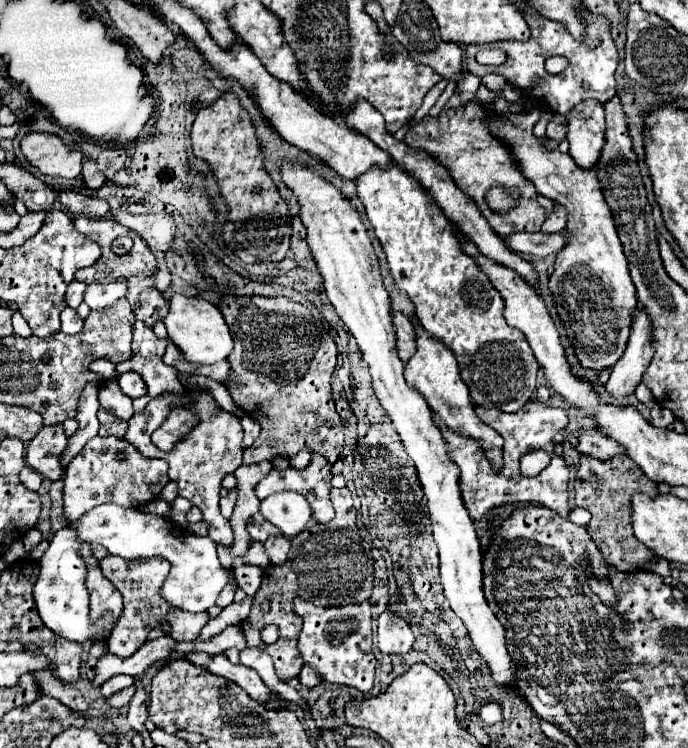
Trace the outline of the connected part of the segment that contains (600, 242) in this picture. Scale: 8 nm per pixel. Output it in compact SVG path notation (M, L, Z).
M540 110L512 114L506 120L492 120L490 128L500 140L510 144L520 170L532 180L536 190L546 198L564 204L568 210L566 228L570 232L570 242L556 256L550 290L580 364L584 368L602 370L614 366L626 348L630 312L636 306L636 288L596 172L580 168L570 154L546 150L532 132L538 118Z

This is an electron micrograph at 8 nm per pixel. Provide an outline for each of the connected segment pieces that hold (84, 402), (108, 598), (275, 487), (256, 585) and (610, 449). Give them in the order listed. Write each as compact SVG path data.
M88 382L82 396L80 396L80 402L78 402L78 414L76 414L76 420L80 424L78 432L68 440L68 446L62 454L62 464L68 464L72 456L76 456L84 444L98 434L98 418L96 418L96 412L98 412L98 386L96 382Z
M88 542L80 544L80 554L82 554L82 558L86 562L86 568L88 568L86 586L88 586L88 592L90 592L90 614L92 614L92 618L98 618L108 610L114 614L114 618L118 618L122 614L120 592L100 572L98 560L92 556L92 550L90 550Z
M314 454L304 470L296 470L296 468L272 470L266 478L260 480L256 488L256 496L264 500L272 492L280 492L280 490L300 492L310 502L312 516L320 524L326 524L334 518L334 508L330 502L330 488L332 488L330 470L332 464L324 456Z
M236 558L234 562L234 568L238 570L236 572L236 582L240 584L240 588L246 592L246 596L254 598L254 594L260 590L260 582L262 582L262 572L254 566L244 566L240 562L240 558Z
M594 428L592 430L580 430L578 444L574 448L582 454L590 454L590 456L600 458L600 460L606 460L606 458L612 458L612 456L624 452L614 440L606 438L600 430L594 430Z

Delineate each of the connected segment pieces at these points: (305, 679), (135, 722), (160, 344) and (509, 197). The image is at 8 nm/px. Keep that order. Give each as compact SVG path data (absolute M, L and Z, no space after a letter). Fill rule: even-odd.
M308 666L302 668L302 672L298 674L298 680L300 680L300 684L306 686L306 688L312 688L312 686L316 686L316 684L322 682L322 678L318 678L316 672L314 672L312 668L308 668Z
M134 680L134 686L136 686L136 694L132 696L130 700L130 706L128 706L128 724L134 728L134 730L142 730L144 728L144 722L148 718L146 714L146 708L148 708L148 694L142 686L142 680Z
M134 322L132 334L132 356L116 364L116 372L138 372L144 378L150 396L158 396L162 392L184 394L186 390L178 380L178 370L162 360L166 340L158 340L144 322Z
M492 188L488 194L486 194L486 200L490 204L492 210L498 210L498 212L506 212L508 208L514 206L516 202L516 192L504 192L502 188Z

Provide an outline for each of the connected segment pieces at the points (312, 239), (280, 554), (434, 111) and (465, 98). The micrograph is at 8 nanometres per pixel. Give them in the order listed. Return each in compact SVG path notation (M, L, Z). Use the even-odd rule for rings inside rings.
M284 164L282 180L298 196L300 218L308 228L308 244L322 274L326 296L336 308L346 328L356 338L364 360L370 366L376 398L388 412L406 454L414 460L418 480L428 500L426 508L430 514L434 540L440 548L440 578L450 608L464 622L476 650L492 670L494 680L498 684L512 686L516 682L516 666L506 650L504 626L488 608L482 592L482 548L476 536L474 522L468 516L468 508L464 508L460 492L460 468L452 460L448 460L446 440L440 428L436 426L434 414L426 404L424 396L412 390L404 380L404 362L398 358L396 352L390 298L384 290L378 258L374 254L366 228L360 216L356 214L354 206L346 200L346 196L338 192L332 184L328 184L322 176L310 172L306 166Z
M270 536L266 542L264 542L270 558L272 558L272 564L280 566L284 564L286 556L288 556L288 550L290 550L290 540L284 538L284 536Z
M451 80L448 82L445 90L439 97L438 101L429 111L429 115L436 117L436 116L438 116L438 114L440 114L440 112L443 110L443 107L447 103L447 101L455 93L456 86L457 86L457 82L455 80Z
M464 76L464 78L460 78L456 92L462 94L462 104L466 104L470 100L476 100L478 86L480 86L480 78L478 76Z

